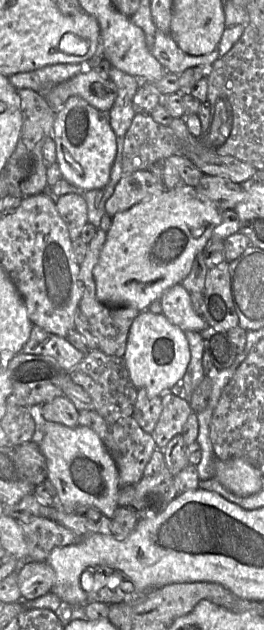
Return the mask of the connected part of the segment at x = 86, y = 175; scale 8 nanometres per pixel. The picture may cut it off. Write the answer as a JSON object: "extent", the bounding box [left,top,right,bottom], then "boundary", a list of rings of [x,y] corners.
{"extent":[52,96,117,191],"boundary":[[[78,96],[69,97],[56,112],[52,138],[56,145],[56,162],[63,178],[84,191],[102,188],[110,179],[117,144],[106,113]]]}

